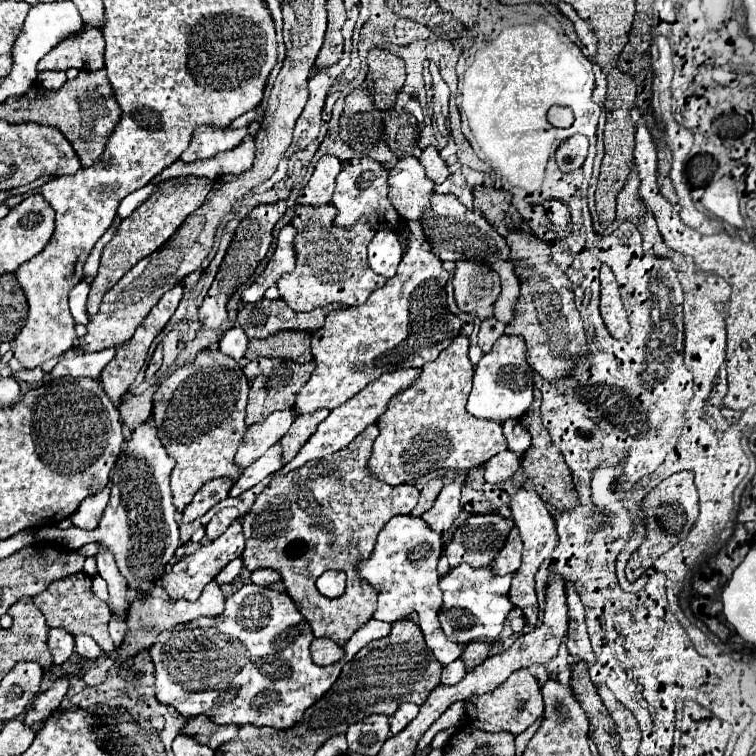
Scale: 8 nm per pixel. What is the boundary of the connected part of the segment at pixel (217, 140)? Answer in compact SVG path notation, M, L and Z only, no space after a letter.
M199 127L193 133L193 141L191 145L183 151L181 161L199 161L199 159L209 159L215 157L217 153L229 151L233 147L237 147L243 139L247 137L247 131L243 127L239 129L213 129L213 127Z

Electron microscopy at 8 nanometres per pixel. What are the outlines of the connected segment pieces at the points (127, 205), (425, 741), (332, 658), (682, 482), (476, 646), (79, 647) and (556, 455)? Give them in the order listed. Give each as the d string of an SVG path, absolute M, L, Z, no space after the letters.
M145 185L145 187L141 187L139 191L135 191L135 193L129 193L123 201L121 201L121 205L119 205L119 211L117 211L117 217L123 221L123 219L127 219L149 195L151 195L151 189L153 189L153 185Z
M463 703L451 705L451 709L447 709L447 711L445 711L445 713L427 729L427 731L425 731L423 739L419 739L419 743L417 743L415 753L421 753L421 751L431 743L431 739L435 737L435 733L439 733L439 731L443 731L443 729L449 729L449 727L457 725L459 719L463 717L463 713L465 713L465 705L463 705Z
M313 639L311 657L317 665L333 665L343 657L343 649L337 647L337 643L333 643L331 639Z
M681 471L681 473L675 473L663 479L655 489L651 489L645 495L641 509L643 509L643 519L645 519L645 539L639 545L639 549L631 555L631 559L627 561L625 575L629 581L637 581L653 565L653 561L659 555L667 553L671 547L681 543L691 531L691 527L695 525L699 517L699 497L697 497L697 489L693 483L693 473Z
M485 641L467 643L463 649L463 655L461 655L461 659L469 671L475 669L475 665L481 665L487 657L489 657L489 643L485 643Z
M77 635L77 637L75 637L75 651L77 651L81 657L89 657L89 659L101 655L99 645L97 645L89 635Z
M535 387L535 397L533 397L533 403L531 403L531 409L527 409L527 413L523 413L523 417L519 417L519 423L531 433L533 441L531 441L531 447L527 449L527 453L523 455L523 463L521 463L521 469L525 473L525 483L523 487L539 493L545 497L545 501L549 505L555 505L559 511L567 511L567 509L573 509L577 505L577 491L573 489L573 483L571 483L571 471L567 467L567 463L563 461L563 455L559 453L559 449L555 449L553 441L551 441L551 435L547 433L547 429L543 427L541 423L541 415L539 415L539 407L541 407L541 393L539 389Z

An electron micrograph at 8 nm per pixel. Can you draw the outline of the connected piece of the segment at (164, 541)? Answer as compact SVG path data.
M141 423L123 443L123 453L119 455L111 477L111 499L97 529L87 533L79 531L79 527L57 529L55 525L51 525L41 527L35 533L41 539L57 541L69 549L79 549L87 541L103 543L115 555L117 567L127 579L129 587L135 589L141 597L147 597L151 585L155 585L155 581L163 577L165 565L179 547L179 525L175 521L173 493L169 487L169 475L173 467L175 461L165 453L165 447L157 435L157 427Z

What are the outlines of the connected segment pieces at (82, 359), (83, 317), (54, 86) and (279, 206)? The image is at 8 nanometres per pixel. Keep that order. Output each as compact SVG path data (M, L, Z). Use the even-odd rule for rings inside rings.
M75 349L63 353L59 357L59 363L53 367L53 371L47 375L53 377L53 375L71 375L71 377L91 377L91 379L97 379L101 375L101 369L111 361L111 357L115 355L115 349L103 349L103 351L97 351L97 353L77 353Z
M83 279L81 283L77 283L71 291L69 291L69 308L75 323L81 323L81 325L87 325L89 323L89 317L85 313L85 301L87 301L89 294L89 283Z
M43 71L37 75L37 81L46 89L57 90L65 84L67 77L63 71Z
M277 201L277 203L271 203L271 205L257 205L241 223L239 227L235 229L235 237L225 253L225 259L219 267L219 273L215 275L215 281L203 301L203 307L199 311L199 321L203 327L223 327L223 323L227 321L227 301L229 297L235 293L235 289L245 283L245 279L249 279L253 275L253 271L257 269L259 261L267 255L267 249L271 245L271 231L275 227L275 223L283 217L287 205L285 201Z

